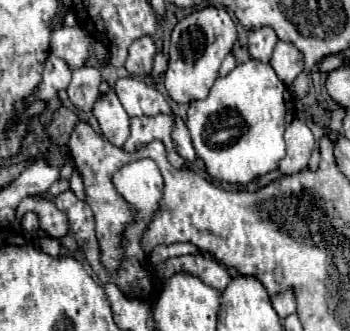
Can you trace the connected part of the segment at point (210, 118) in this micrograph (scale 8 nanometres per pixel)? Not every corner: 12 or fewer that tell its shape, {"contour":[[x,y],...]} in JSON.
{"contour":[[248,60],[190,102],[208,174],[248,184],[286,156],[294,96]]}

